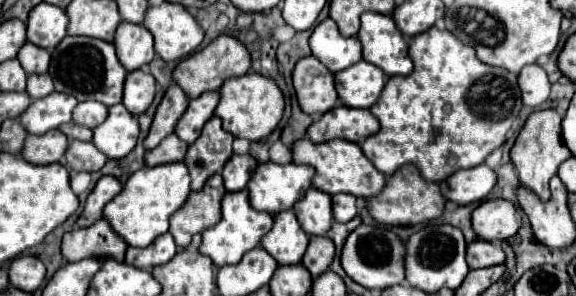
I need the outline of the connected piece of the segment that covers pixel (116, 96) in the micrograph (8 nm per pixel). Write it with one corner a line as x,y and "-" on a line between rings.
65,36
51,54
49,76
53,78
57,92
71,94
79,102
97,100
105,106
113,106
123,98
123,80
127,76
127,70
121,66
111,42
87,36

